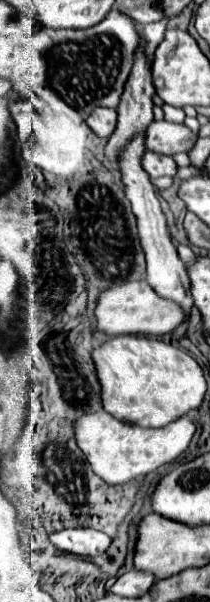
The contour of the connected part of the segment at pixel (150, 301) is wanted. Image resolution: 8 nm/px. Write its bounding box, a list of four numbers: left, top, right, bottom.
[95,282,187,336]

